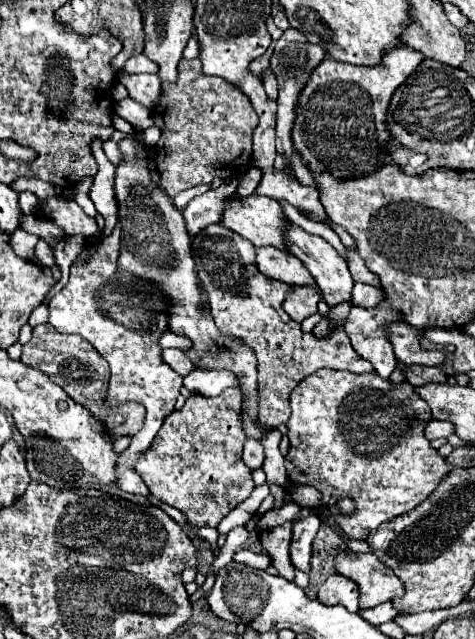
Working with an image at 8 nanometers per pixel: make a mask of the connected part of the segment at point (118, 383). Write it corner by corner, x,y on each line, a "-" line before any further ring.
117,223
109,237
97,245
87,245
71,265
67,283
59,293
55,293
49,303
49,325
59,333
75,333
87,339
101,357
107,359
111,367
111,381
107,391
109,405
119,405
121,401
139,401
145,405
147,415
143,427
133,435
129,449
123,451
119,459
119,479
117,485
133,495
149,497
149,489
143,479
133,471
133,463
151,445
163,419
173,411
179,397
183,379
163,361
159,339
163,331
169,331
169,309
163,291
117,265
119,257
121,223

